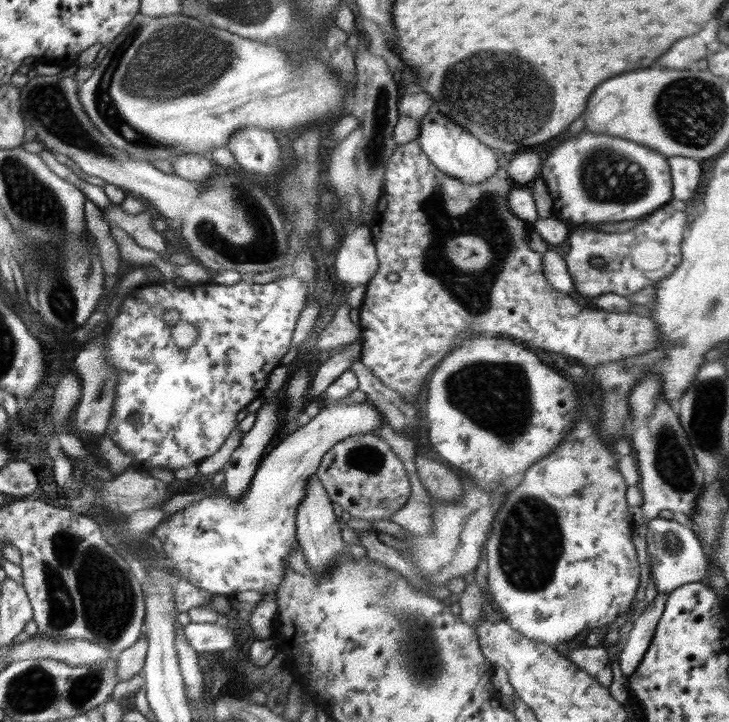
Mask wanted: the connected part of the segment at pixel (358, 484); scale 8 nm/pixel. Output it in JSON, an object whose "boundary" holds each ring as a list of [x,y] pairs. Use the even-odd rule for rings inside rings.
{"boundary":[[[360,433],[334,443],[322,455],[315,474],[332,503],[338,502],[350,516],[369,522],[390,520],[410,497],[410,480],[400,458],[377,434]]]}

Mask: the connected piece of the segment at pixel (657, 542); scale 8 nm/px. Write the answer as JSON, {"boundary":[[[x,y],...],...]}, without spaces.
{"boundary":[[[661,517],[648,522],[646,535],[647,554],[650,554],[652,580],[658,593],[670,594],[672,590],[692,582],[705,582],[708,578],[708,557],[702,541],[694,530],[678,523],[674,519]]]}

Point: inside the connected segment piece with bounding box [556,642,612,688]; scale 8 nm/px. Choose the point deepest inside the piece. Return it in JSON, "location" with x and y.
{"location":[595,661]}

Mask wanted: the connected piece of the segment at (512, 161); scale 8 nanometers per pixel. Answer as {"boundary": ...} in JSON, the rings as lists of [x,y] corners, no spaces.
{"boundary":[[[522,148],[520,151],[508,156],[508,166],[504,168],[507,176],[524,187],[532,184],[537,176],[540,176],[543,161],[536,152],[528,152]]]}

